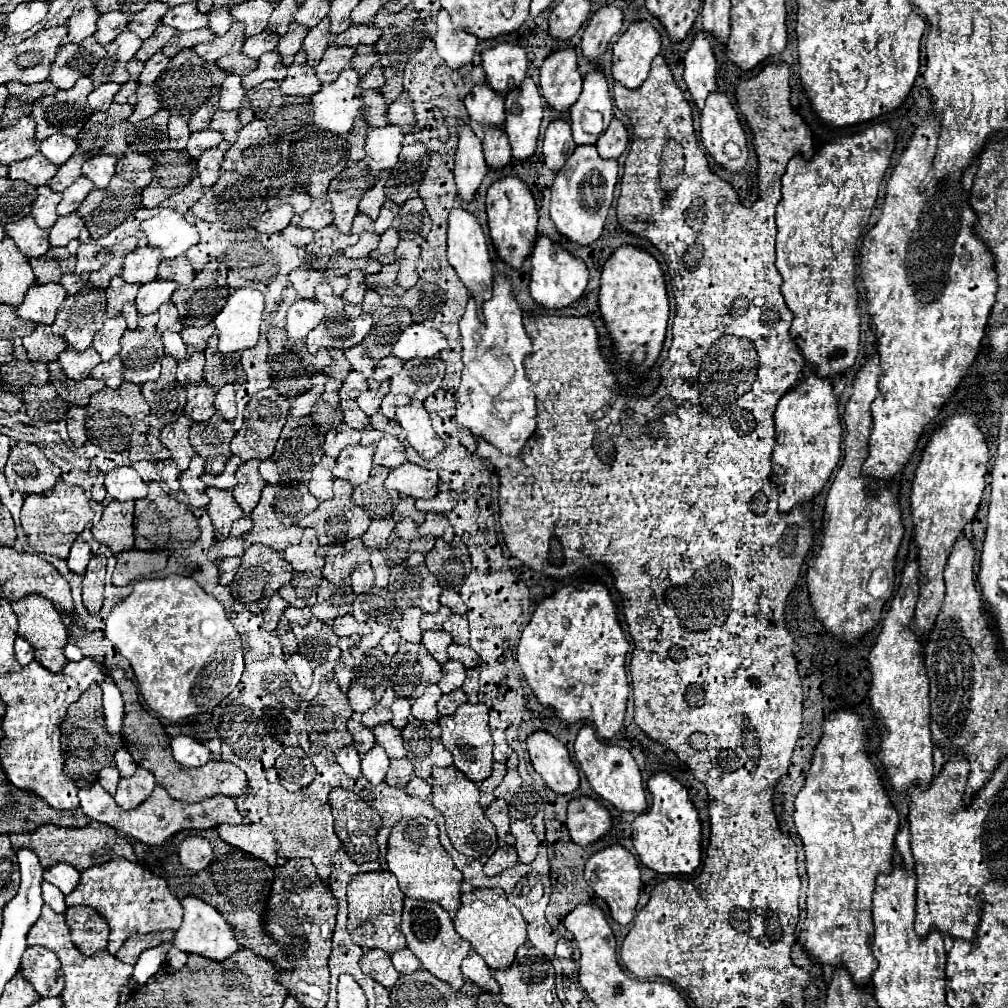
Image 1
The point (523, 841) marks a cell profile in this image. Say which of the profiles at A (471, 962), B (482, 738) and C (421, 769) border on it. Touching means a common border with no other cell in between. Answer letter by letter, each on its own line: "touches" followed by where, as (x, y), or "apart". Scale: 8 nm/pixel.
A: apart
B: apart
C: apart

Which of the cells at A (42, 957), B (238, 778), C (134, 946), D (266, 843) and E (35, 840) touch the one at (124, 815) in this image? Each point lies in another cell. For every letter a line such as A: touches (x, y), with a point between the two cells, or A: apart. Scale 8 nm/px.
A: apart
B: touches (192, 802)
C: apart
D: touches (229, 824)
E: touches (104, 822)

